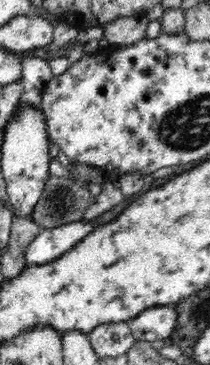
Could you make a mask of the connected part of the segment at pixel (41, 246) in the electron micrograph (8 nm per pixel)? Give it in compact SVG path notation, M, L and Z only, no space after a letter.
M85 221L66 223L59 227L41 229L26 247L25 259L29 266L42 266L62 257L79 241L83 241L95 226Z

